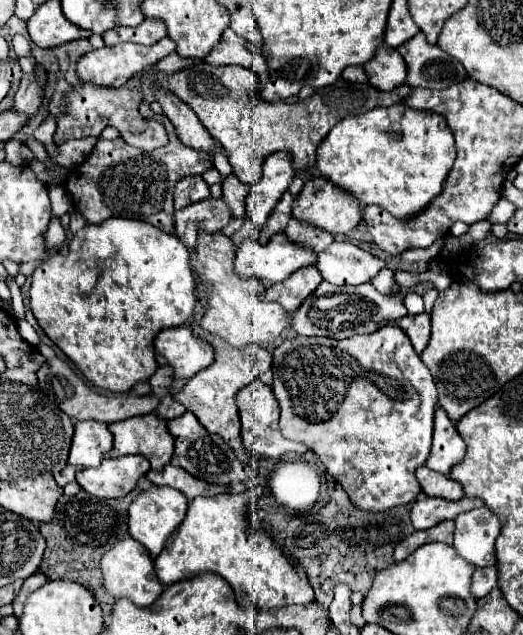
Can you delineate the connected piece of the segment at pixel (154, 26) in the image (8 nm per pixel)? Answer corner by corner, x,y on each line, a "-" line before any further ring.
144,20
140,26
136,28
114,28
114,30
108,30
104,34
104,44
106,46
114,46
118,42
136,42
136,44
146,44
146,46
152,46
154,42
162,40
166,36
166,24
160,22
160,20

